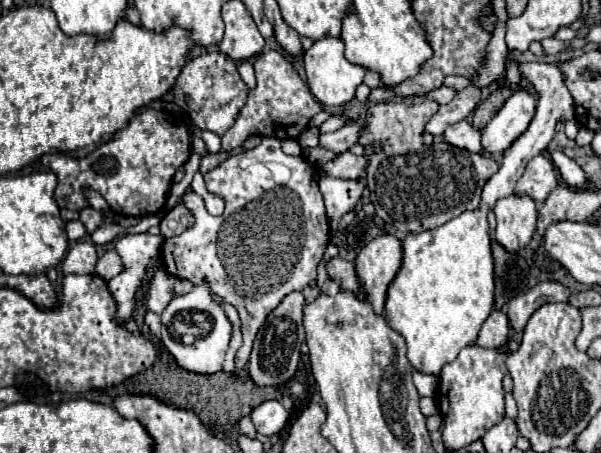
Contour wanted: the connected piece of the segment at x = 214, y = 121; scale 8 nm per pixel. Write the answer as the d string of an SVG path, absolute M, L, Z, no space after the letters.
M208 52L192 58L180 72L174 88L174 102L192 118L194 126L200 130L210 130L222 136L236 120L236 114L246 102L248 86L236 72L236 62L220 52Z

